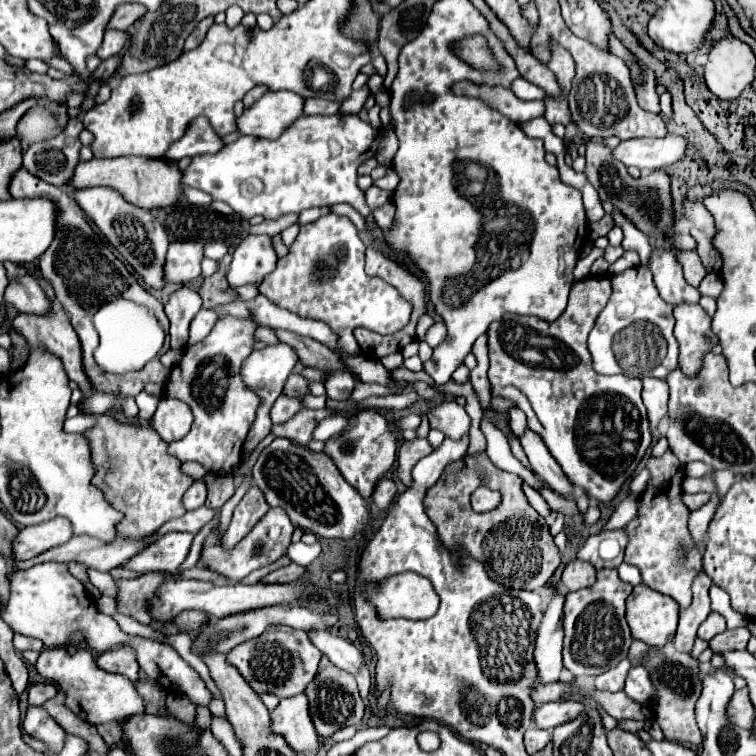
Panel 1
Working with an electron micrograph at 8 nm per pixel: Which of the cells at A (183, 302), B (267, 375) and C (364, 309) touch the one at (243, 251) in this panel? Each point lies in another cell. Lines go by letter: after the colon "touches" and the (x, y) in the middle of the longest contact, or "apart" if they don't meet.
A: apart
B: apart
C: touches (269, 274)

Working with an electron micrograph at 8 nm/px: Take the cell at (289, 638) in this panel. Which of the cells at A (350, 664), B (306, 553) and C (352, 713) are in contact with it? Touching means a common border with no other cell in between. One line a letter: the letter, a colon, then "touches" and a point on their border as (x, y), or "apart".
A: touches (313, 643)
B: apart
C: touches (315, 674)

